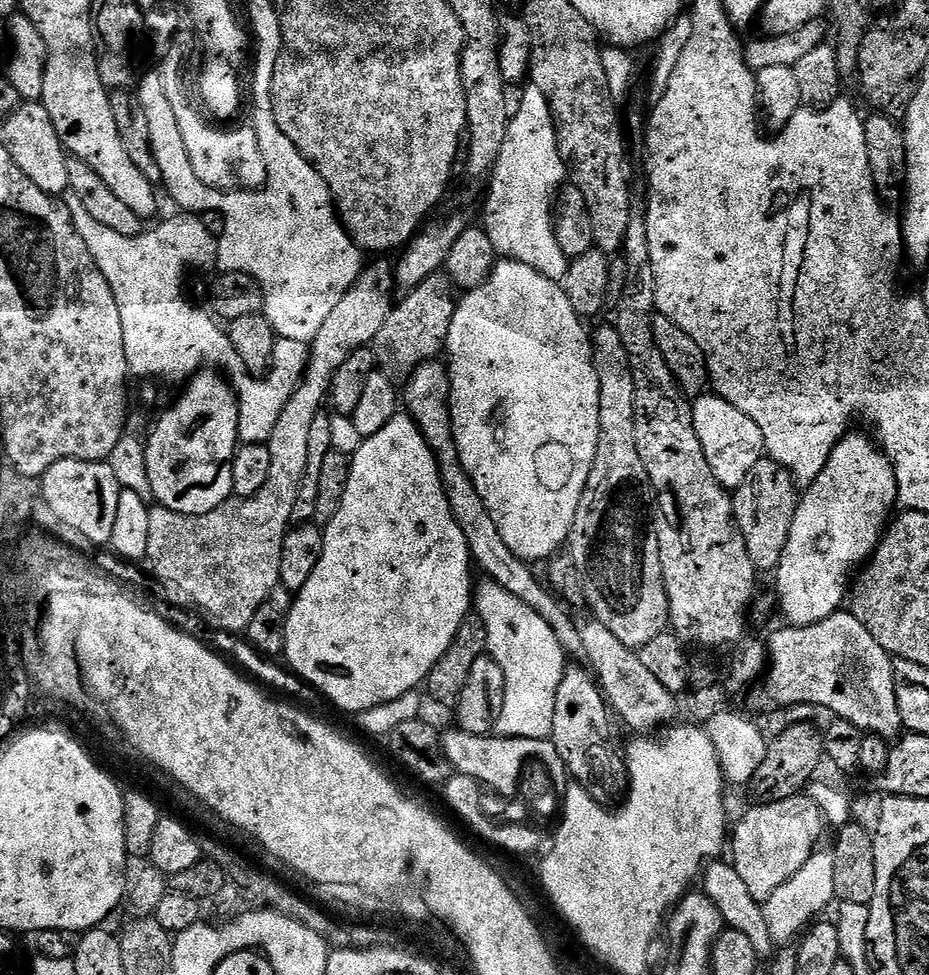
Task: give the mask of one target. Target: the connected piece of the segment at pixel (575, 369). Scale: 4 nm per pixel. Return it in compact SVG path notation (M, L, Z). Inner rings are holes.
M501 259L492 277L482 286L467 293L468 300L459 301L456 313L452 319L452 334L450 337L450 375L452 378L452 435L458 438L460 449L460 464L468 470L468 475L476 481L478 494L491 508L494 522L500 525L502 538L508 540L508 545L516 549L516 553L525 558L544 556L551 558L572 535L572 516L578 514L580 493L586 490L586 482L590 470L594 466L596 453L596 418L600 403L600 387L594 349L590 332L584 329L585 321L574 310L570 298L566 298L563 287L557 281L540 276L538 270L526 266L517 260Z

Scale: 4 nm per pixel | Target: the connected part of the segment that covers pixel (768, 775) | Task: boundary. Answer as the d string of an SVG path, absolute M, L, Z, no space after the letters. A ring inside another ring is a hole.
M792 724L789 728L782 729L776 737L771 737L768 753L762 766L758 766L758 774L754 774L750 791L760 802L785 800L801 795L817 779L816 771L825 760L823 731L812 724Z

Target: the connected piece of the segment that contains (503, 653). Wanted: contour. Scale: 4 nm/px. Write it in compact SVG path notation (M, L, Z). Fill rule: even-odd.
M484 582L481 588L479 585L475 589L474 612L488 635L487 655L502 666L506 678L506 694L500 715L496 717L495 731L501 736L549 739L554 726L558 688L562 686L566 671L566 653L554 630L550 630L550 622L546 622L542 614L530 610L526 602L491 582Z

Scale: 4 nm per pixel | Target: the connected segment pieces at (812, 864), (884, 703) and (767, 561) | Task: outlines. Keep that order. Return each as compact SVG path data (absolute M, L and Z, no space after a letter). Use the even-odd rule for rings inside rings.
M817 850L812 853L806 866L802 866L802 870L798 870L798 874L794 874L794 878L790 878L790 882L782 882L782 886L778 886L778 890L774 890L774 894L770 894L770 898L763 901L766 926L770 928L772 939L777 945L784 944L787 940L794 939L793 941L795 941L819 917L816 915L828 903L836 900L835 865L835 851Z
M841 610L822 622L783 626L766 644L766 679L763 681L768 696L780 708L792 708L795 704L817 704L829 708L841 720L849 720L854 726L870 730L873 736L896 738L901 735L898 698L894 690L894 660L878 643L874 634L853 616L851 611Z
M765 458L746 474L746 482L735 489L732 505L736 511L736 524L744 536L750 558L761 573L771 573L780 564L782 550L786 550L786 538L790 538L790 522L794 522L801 493L798 481L779 462ZM797 488L797 492L796 492Z

